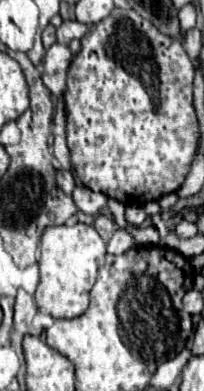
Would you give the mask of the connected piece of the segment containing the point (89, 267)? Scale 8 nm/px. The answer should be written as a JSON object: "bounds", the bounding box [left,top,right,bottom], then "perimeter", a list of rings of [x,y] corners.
{"bounds":[36,225,106,319],"perimeter":[[[58,225],[46,227],[40,239],[40,283],[36,303],[42,313],[62,319],[80,317],[88,309],[88,293],[96,281],[98,269],[104,265],[106,243],[92,225]]]}

